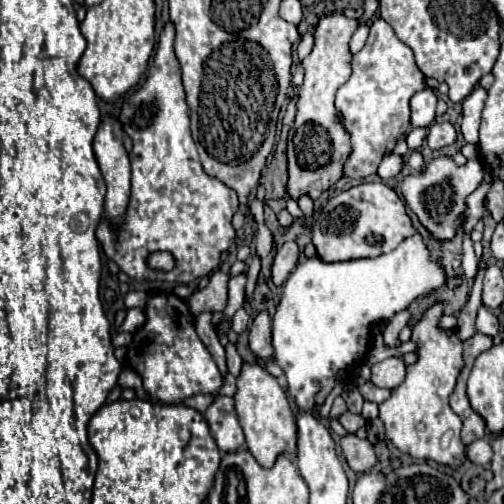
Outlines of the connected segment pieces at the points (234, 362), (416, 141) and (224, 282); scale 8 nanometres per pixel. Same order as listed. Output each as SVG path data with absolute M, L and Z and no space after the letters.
M228 343L224 349L226 349L226 365L228 365L228 371L232 375L238 375L240 369L242 369L242 357L238 355L234 343Z
M418 127L418 129L412 129L412 133L406 137L406 143L408 147L414 151L414 149L420 149L422 143L424 143L424 137L426 137L426 129L424 127Z
M216 269L208 281L208 285L194 293L186 303L194 315L202 311L222 311L228 299L228 273Z

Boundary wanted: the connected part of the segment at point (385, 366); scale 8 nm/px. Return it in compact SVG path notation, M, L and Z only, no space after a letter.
M388 357L372 367L372 383L376 387L394 389L402 383L404 377L406 377L406 365L402 357Z

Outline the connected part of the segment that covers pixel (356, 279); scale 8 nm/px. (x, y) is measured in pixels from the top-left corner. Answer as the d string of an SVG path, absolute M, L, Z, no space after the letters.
M420 233L404 239L394 251L374 259L354 259L344 263L326 263L318 257L306 259L296 265L284 283L282 299L272 319L274 359L288 379L288 393L294 397L302 411L316 411L332 387L340 371L354 371L370 351L370 327L394 313L408 309L416 299L430 295L446 283L446 271L430 259L430 251Z

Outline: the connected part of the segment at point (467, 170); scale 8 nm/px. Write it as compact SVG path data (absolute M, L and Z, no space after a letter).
M438 157L426 165L424 173L408 175L402 181L402 195L428 231L440 239L452 239L466 211L466 195L470 195L482 183L482 177L484 169L480 163L468 161L466 165L456 167L450 157Z

